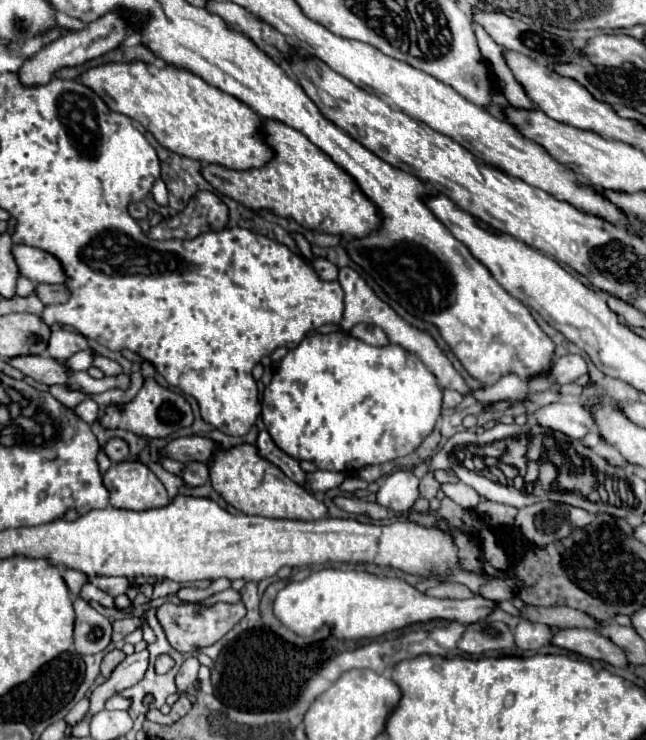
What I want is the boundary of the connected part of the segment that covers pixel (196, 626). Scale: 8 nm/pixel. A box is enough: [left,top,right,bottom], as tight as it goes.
[158,604,246,652]

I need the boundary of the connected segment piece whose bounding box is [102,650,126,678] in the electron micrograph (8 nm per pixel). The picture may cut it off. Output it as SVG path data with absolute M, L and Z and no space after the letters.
M112 650L112 652L108 652L106 656L104 656L104 660L102 660L102 676L104 678L108 678L108 674L112 674L112 670L124 660L124 652L122 650Z

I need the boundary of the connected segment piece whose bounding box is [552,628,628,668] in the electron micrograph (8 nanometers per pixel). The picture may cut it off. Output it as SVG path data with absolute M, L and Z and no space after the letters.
M584 628L558 630L552 638L552 644L576 652L588 660L604 660L620 668L628 666L624 650L620 650L620 646L616 646L610 638L604 638L598 630L584 630Z

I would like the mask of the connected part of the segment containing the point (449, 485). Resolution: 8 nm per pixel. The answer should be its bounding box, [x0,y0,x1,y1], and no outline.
[442,482,480,510]

